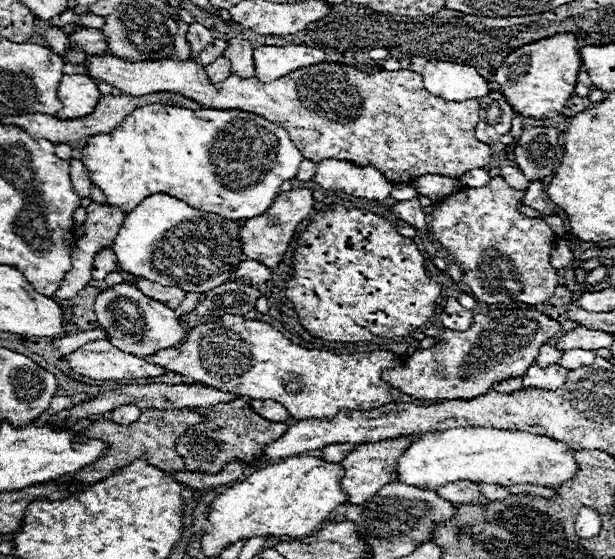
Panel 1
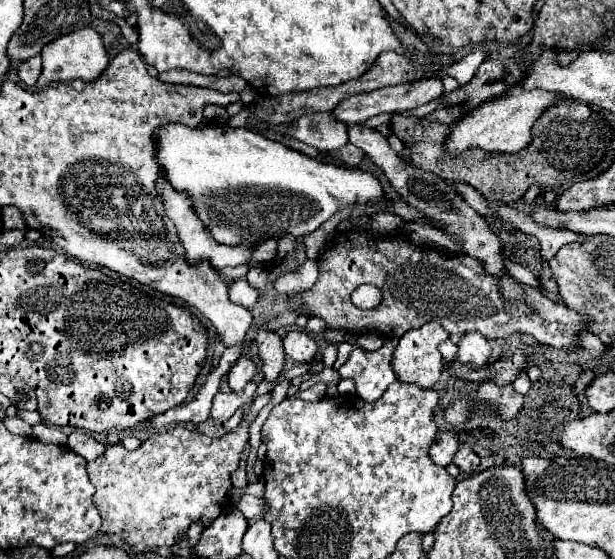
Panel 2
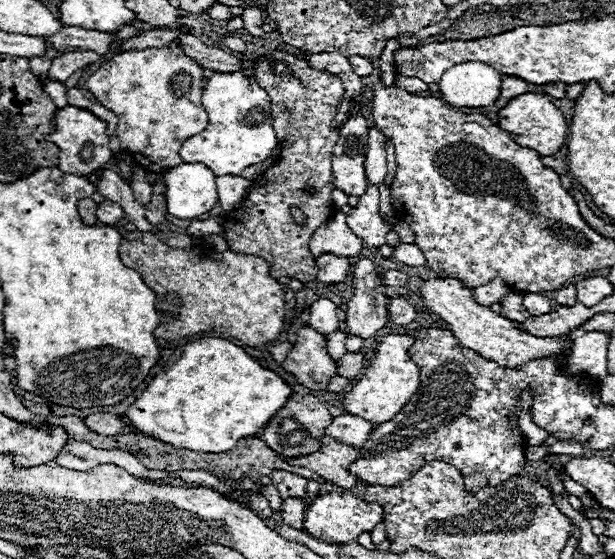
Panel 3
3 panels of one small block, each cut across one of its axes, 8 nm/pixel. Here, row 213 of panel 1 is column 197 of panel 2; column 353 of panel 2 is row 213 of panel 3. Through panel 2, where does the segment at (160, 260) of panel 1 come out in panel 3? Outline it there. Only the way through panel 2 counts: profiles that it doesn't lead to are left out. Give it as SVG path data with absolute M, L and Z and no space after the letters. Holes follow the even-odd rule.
M180 164L160 178L166 184L166 208L170 216L192 220L216 206L216 174L204 164Z

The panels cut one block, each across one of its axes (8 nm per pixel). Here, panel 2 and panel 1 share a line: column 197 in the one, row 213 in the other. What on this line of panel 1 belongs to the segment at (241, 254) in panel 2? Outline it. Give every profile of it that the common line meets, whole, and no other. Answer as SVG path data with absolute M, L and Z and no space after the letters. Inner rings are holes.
M148 104L134 110L110 134L90 136L82 148L82 164L90 172L90 180L102 188L106 202L126 212L136 208L150 194L170 194L190 204L192 208L214 212L228 220L250 220L266 212L284 180L296 178L304 156L298 152L288 132L268 122L264 116L242 110L212 110L212 108L178 108L166 104Z

